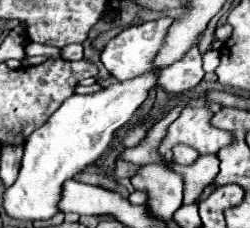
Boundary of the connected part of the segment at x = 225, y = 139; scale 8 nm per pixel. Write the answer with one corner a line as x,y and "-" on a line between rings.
187,107
187,109
183,109
181,117
169,125
167,135
159,143
159,147
157,147
159,155
167,163
173,163
171,149
177,143
185,143
185,145
197,149
201,155
217,153
221,147
229,145
231,135
227,131
213,127
211,117
213,117
213,113
206,108

